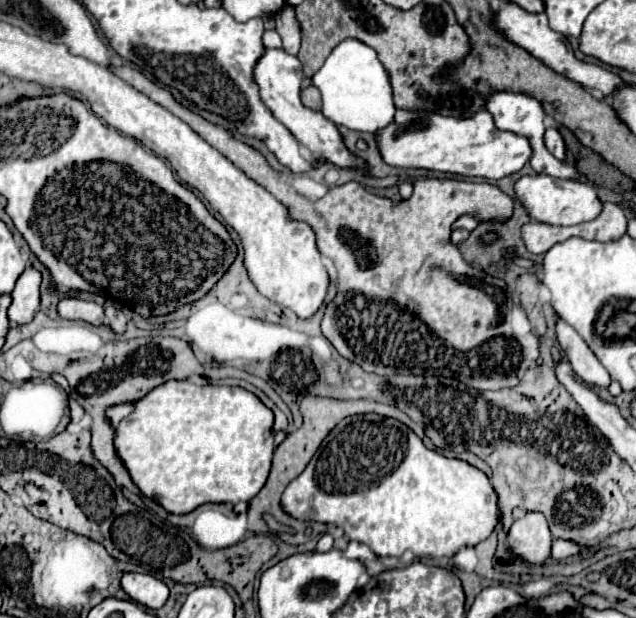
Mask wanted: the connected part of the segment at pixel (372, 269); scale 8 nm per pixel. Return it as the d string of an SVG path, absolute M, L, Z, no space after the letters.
M121 61L111 69L121 79L127 79L135 89L143 91L155 103L167 107L173 115L183 119L195 133L199 133L211 147L225 155L245 175L273 193L291 211L293 219L305 221L317 235L317 247L321 255L329 257L339 273L337 297L325 307L321 321L323 335L333 343L341 357L361 365L365 371L377 375L423 375L423 377L455 377L459 383L485 391L499 391L517 387L525 373L535 365L539 357L539 341L533 333L515 335L511 329L513 299L503 279L477 271L451 243L451 225L463 213L475 219L507 219L513 211L513 199L501 189L487 183L469 183L459 179L425 179L415 181L415 191L409 199L393 201L383 195L375 195L355 181L331 187L325 197L317 201L305 199L289 183L281 181L267 159L251 145L237 141L227 129L203 119L185 105L181 105L165 87L145 77L139 69L133 69Z

